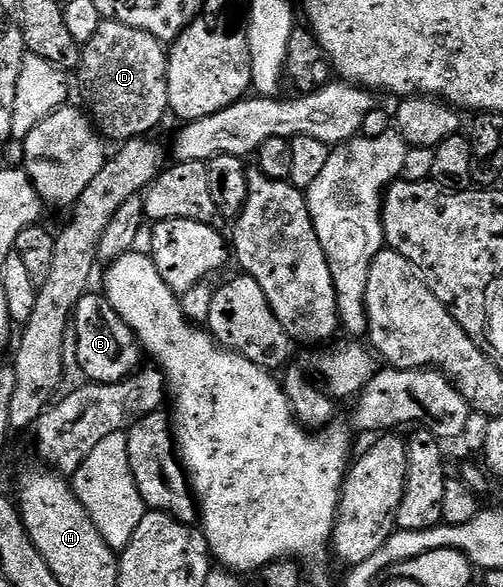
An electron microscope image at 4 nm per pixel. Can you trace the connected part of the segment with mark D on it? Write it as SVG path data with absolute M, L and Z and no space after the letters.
M106 19L93 39L81 46L77 76L82 104L108 142L144 138L162 123L163 116L168 116L167 55L164 42L149 35L149 31L137 31L137 27Z

